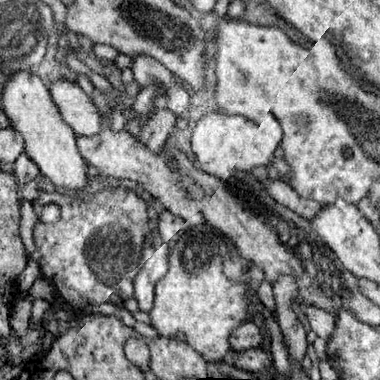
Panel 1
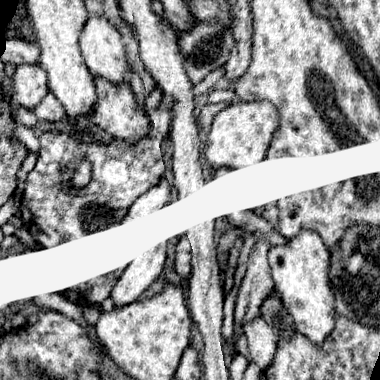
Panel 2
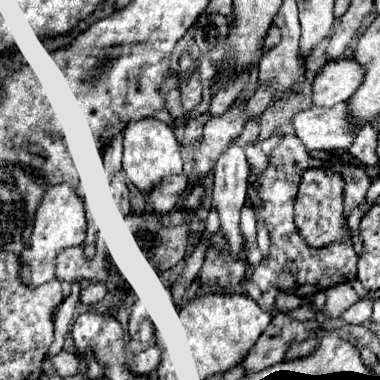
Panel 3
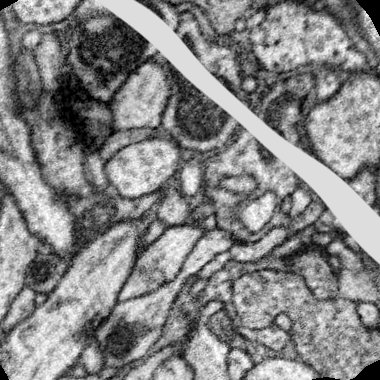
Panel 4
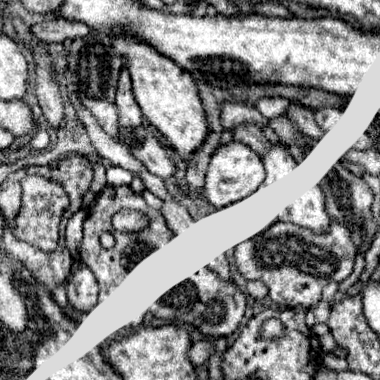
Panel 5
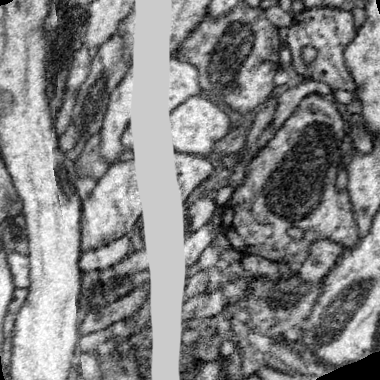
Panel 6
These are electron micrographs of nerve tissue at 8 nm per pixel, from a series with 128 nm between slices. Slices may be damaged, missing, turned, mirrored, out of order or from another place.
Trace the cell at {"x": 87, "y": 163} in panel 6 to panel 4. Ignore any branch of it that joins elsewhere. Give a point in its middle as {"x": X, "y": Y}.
{"x": 116, "y": 141}

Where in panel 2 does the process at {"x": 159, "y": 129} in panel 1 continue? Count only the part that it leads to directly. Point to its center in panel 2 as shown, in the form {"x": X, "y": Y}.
{"x": 72, "y": 222}

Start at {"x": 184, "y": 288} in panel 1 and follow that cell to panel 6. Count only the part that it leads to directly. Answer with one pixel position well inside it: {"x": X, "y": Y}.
{"x": 373, "y": 176}

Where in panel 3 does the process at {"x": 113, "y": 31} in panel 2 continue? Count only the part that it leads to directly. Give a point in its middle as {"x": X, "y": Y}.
{"x": 338, "y": 79}

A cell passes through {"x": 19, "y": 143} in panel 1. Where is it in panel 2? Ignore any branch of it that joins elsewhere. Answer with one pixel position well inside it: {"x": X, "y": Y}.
{"x": 31, "y": 83}

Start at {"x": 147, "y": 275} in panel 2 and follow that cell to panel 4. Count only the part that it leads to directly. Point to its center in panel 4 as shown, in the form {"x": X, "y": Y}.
{"x": 157, "y": 264}

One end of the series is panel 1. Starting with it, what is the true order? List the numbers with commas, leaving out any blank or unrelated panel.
1, 2, 3, 4, 5, 6

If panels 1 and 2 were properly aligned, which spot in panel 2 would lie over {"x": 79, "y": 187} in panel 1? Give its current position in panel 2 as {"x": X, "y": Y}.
{"x": 96, "y": 154}

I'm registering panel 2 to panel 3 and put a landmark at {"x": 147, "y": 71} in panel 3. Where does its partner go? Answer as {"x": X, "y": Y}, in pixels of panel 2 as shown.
{"x": 269, "y": 70}

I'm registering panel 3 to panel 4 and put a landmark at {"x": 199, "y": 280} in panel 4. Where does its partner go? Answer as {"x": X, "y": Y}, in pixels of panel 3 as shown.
{"x": 279, "y": 158}

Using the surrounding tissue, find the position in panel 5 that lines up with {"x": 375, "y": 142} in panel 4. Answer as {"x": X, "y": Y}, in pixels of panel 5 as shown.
{"x": 147, "y": 375}

